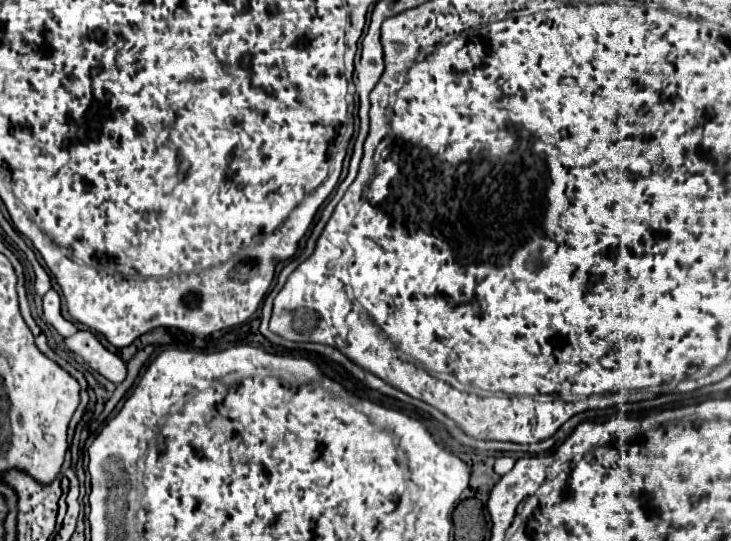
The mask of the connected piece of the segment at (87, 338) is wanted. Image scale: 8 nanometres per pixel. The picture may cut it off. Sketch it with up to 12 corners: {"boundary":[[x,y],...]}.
{"boundary":[[92,332],[64,338],[84,358],[110,382],[126,378],[126,364],[106,350]]}

